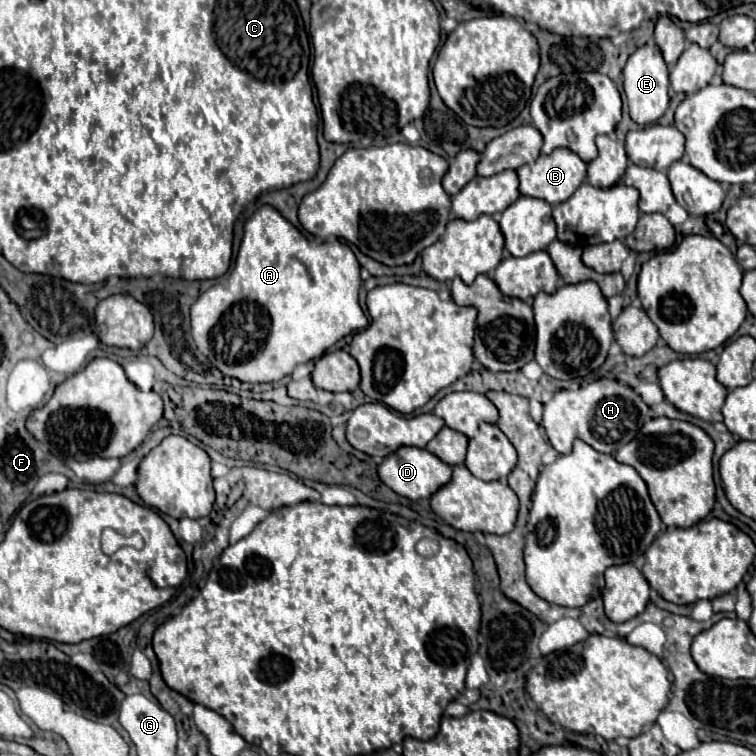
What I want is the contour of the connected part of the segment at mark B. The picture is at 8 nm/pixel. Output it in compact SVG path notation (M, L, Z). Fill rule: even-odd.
M555 149L551 155L541 155L533 165L523 165L517 169L519 175L519 191L527 197L537 197L543 201L549 201L551 205L567 201L577 187L587 179L587 165L569 149Z

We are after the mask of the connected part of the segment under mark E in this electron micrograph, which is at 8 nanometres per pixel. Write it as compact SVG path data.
M653 41L645 43L629 57L623 69L623 89L629 101L629 115L639 125L655 123L669 107L669 69L661 49Z

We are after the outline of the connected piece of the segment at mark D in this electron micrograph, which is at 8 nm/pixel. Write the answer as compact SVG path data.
M401 447L393 455L385 457L383 463L379 465L379 477L381 481L391 487L395 493L419 501L419 499L429 499L433 493L437 493L441 487L445 487L451 481L453 469L445 465L439 457L433 457L427 449L417 449L417 447Z

